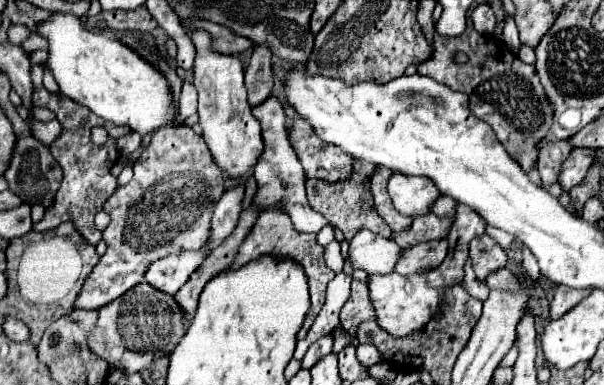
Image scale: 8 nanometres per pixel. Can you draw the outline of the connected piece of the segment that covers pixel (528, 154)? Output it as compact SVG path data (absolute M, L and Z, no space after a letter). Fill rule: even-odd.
M468 20L468 28L456 38L434 34L434 54L428 62L418 64L418 74L430 76L440 84L446 84L454 92L466 94L470 100L470 112L490 124L498 142L504 146L510 158L514 158L524 172L536 168L536 144L552 126L552 110L550 102L546 102L534 66L520 62L506 48L506 44L478 34L472 28L472 20ZM456 52L464 52L468 56L468 64L456 64L452 60Z

